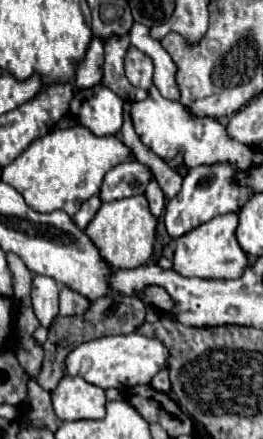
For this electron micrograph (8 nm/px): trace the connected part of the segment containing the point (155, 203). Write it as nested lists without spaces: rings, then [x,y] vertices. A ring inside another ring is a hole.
[[[151,176],[151,192],[147,192],[145,196],[147,196],[147,200],[149,200],[151,212],[153,212],[155,216],[159,216],[159,214],[163,212],[163,192],[161,192],[161,188],[157,186],[157,182],[155,182],[153,176]]]

